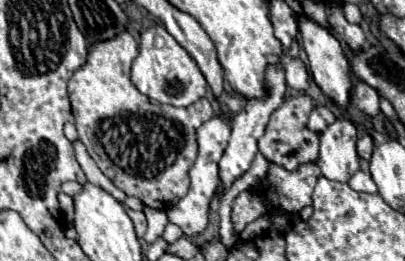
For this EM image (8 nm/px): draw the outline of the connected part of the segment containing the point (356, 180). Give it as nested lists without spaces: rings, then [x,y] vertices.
[[[358,171],[350,181],[348,185],[354,189],[354,191],[364,191],[364,193],[376,193],[376,185],[370,177],[370,173],[364,173],[364,171]]]

